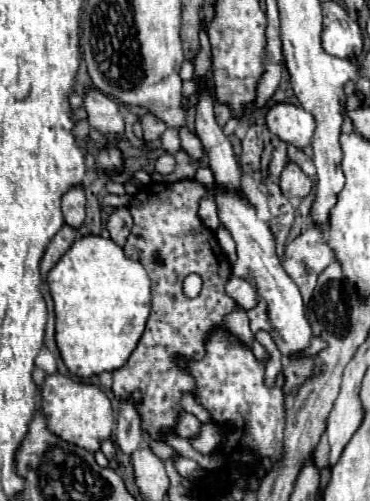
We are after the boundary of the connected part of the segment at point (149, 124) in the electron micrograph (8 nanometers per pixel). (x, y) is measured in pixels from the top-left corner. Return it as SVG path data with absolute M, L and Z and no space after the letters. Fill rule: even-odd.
M147 112L143 118L141 118L141 122L143 122L143 140L145 142L155 142L155 140L159 140L161 138L161 134L165 132L165 124L163 124L163 120L159 120L155 114L151 114L151 112Z

